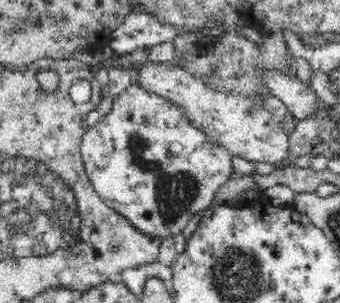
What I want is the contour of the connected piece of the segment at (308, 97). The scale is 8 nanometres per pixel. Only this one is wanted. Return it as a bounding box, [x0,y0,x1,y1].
[268,73,320,119]

